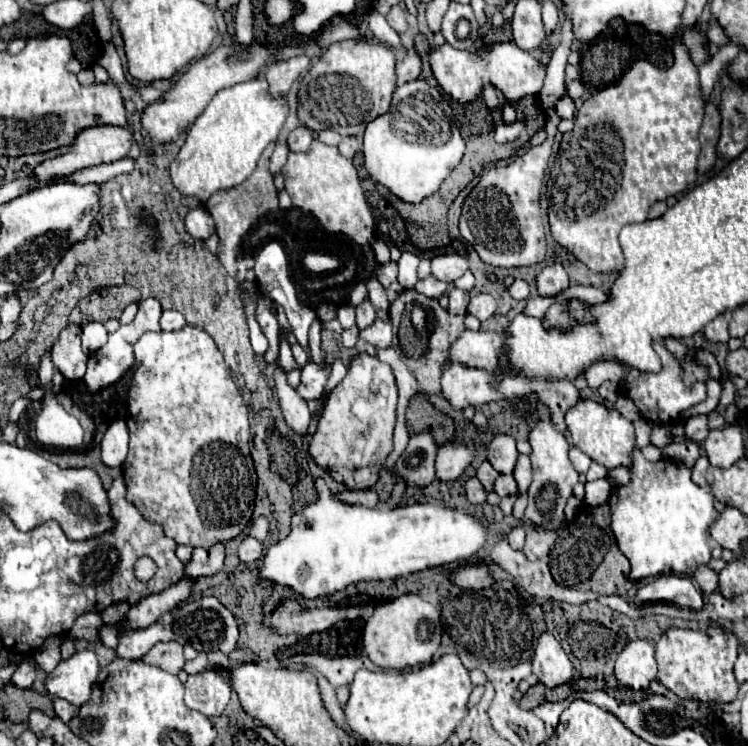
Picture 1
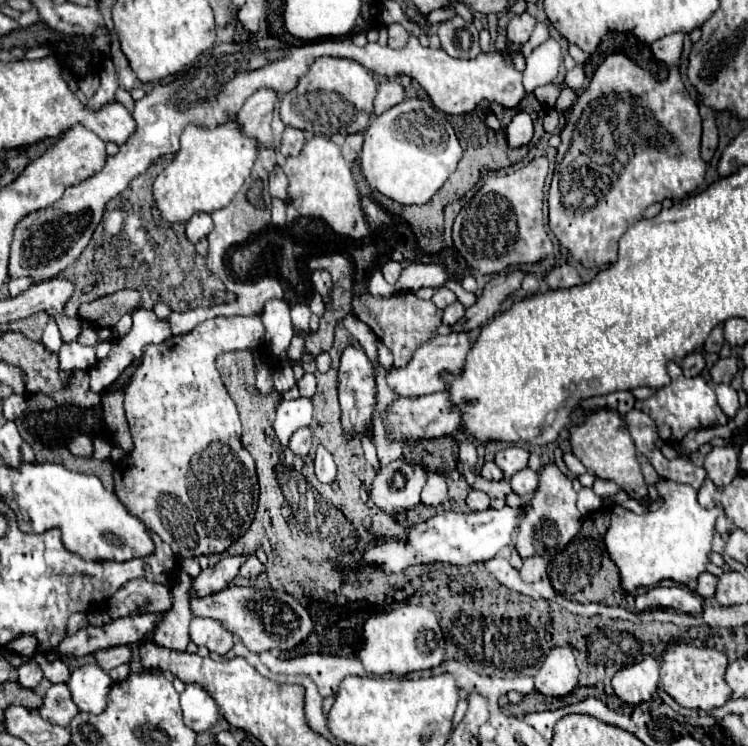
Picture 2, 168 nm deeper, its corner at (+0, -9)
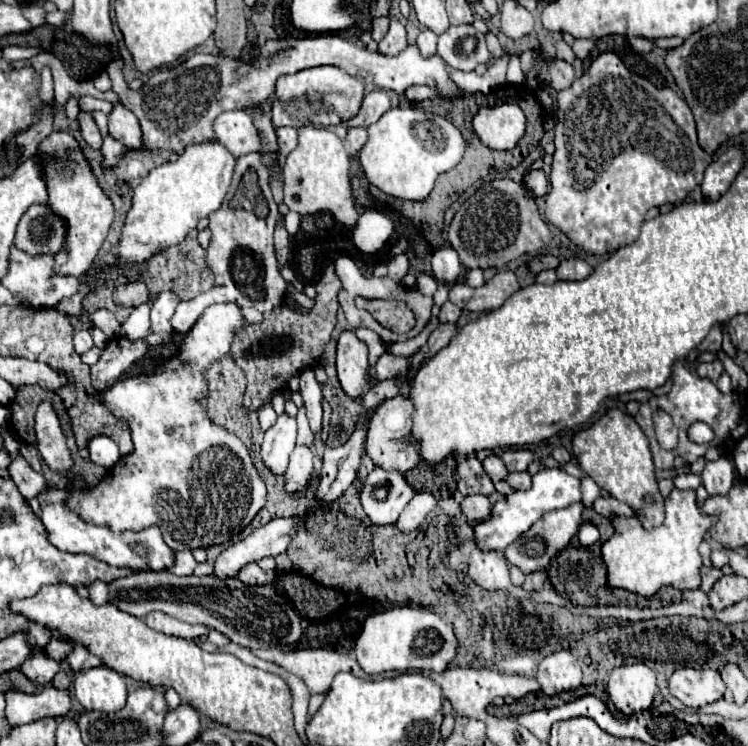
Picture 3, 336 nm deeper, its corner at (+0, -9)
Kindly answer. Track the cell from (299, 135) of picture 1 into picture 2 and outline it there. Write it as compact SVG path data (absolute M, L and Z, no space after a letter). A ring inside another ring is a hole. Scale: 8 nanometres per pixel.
M286 127L284 135L282 135L282 155L284 157L290 157L290 155L298 155L302 151L306 143L306 135L304 131L300 129L294 129L294 127Z

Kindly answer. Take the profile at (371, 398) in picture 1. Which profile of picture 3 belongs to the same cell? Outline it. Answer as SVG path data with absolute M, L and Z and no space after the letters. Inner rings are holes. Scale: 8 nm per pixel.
M342 331L338 339L336 369L342 389L350 397L360 397L366 389L366 369L368 369L368 349L356 337L354 331Z

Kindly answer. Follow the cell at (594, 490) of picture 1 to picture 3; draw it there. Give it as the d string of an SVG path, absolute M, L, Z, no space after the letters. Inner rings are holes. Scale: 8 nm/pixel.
M540 469L532 477L532 489L528 491L514 491L502 501L494 505L494 513L490 521L482 521L482 525L474 527L474 539L482 549L506 549L512 541L516 541L522 533L526 533L532 523L536 523L544 513L554 509L564 509L572 503L580 501L580 479L568 475L562 469Z

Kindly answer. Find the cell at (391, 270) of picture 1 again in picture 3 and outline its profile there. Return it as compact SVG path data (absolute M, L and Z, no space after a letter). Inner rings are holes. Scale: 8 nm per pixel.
M402 253L402 255L396 255L394 259L390 259L388 263L388 277L394 279L394 281L402 281L402 277L408 273L410 265L408 265L408 257Z

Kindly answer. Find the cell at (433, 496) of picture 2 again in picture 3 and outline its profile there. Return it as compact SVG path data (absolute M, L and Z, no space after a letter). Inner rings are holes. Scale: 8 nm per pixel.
M416 493L414 499L404 507L404 511L400 513L398 521L394 523L394 527L400 533L410 533L414 529L418 529L418 525L426 519L426 515L436 507L436 499L430 497L430 493Z

